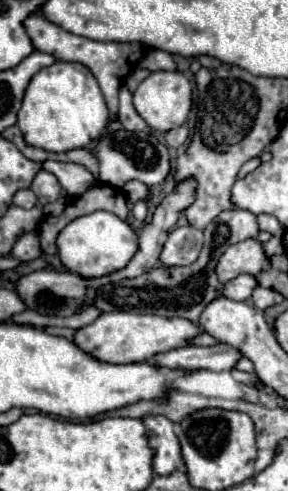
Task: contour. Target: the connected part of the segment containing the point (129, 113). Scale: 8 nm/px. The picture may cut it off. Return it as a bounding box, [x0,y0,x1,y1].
[119,85,147,131]

